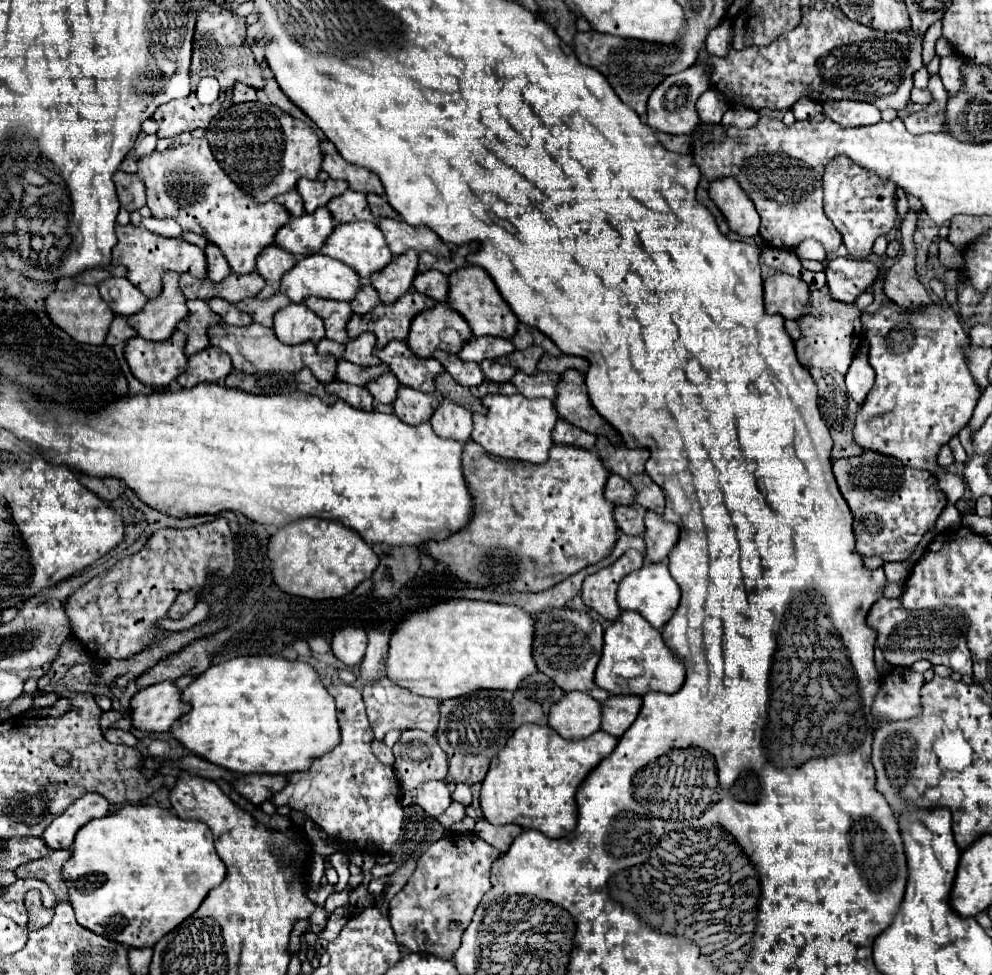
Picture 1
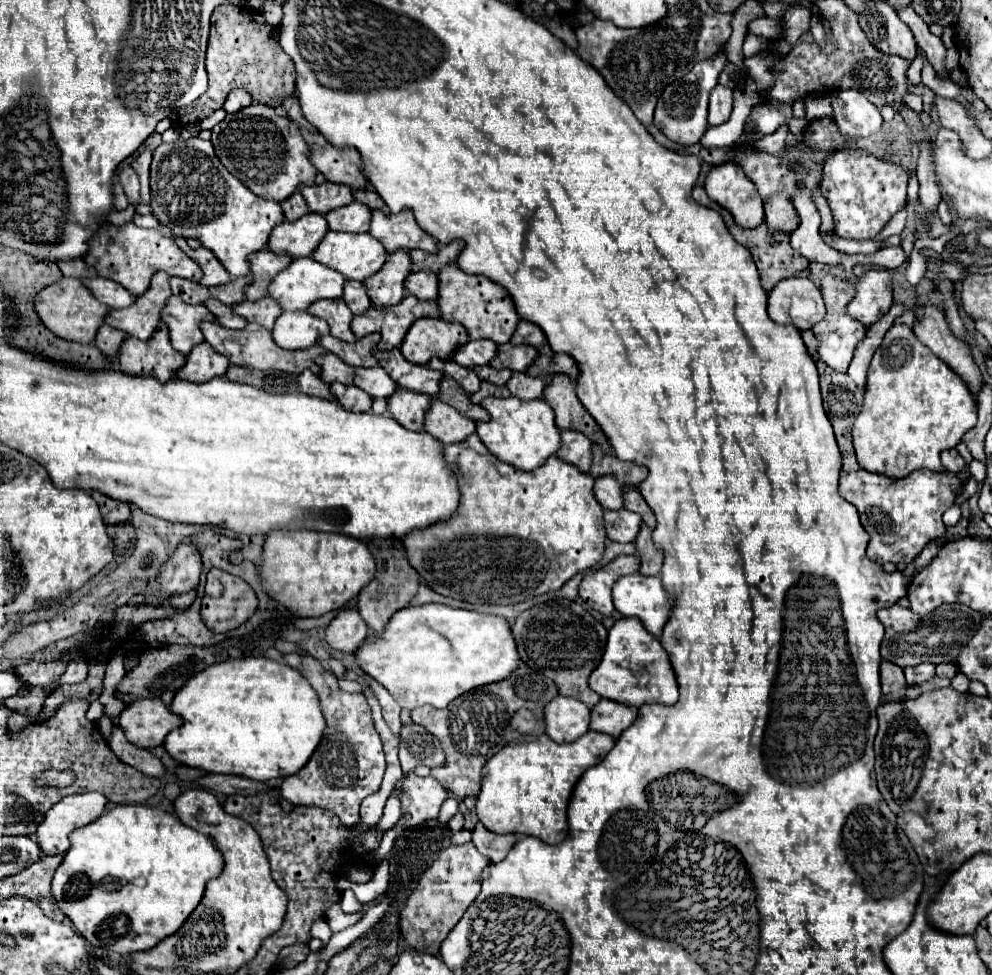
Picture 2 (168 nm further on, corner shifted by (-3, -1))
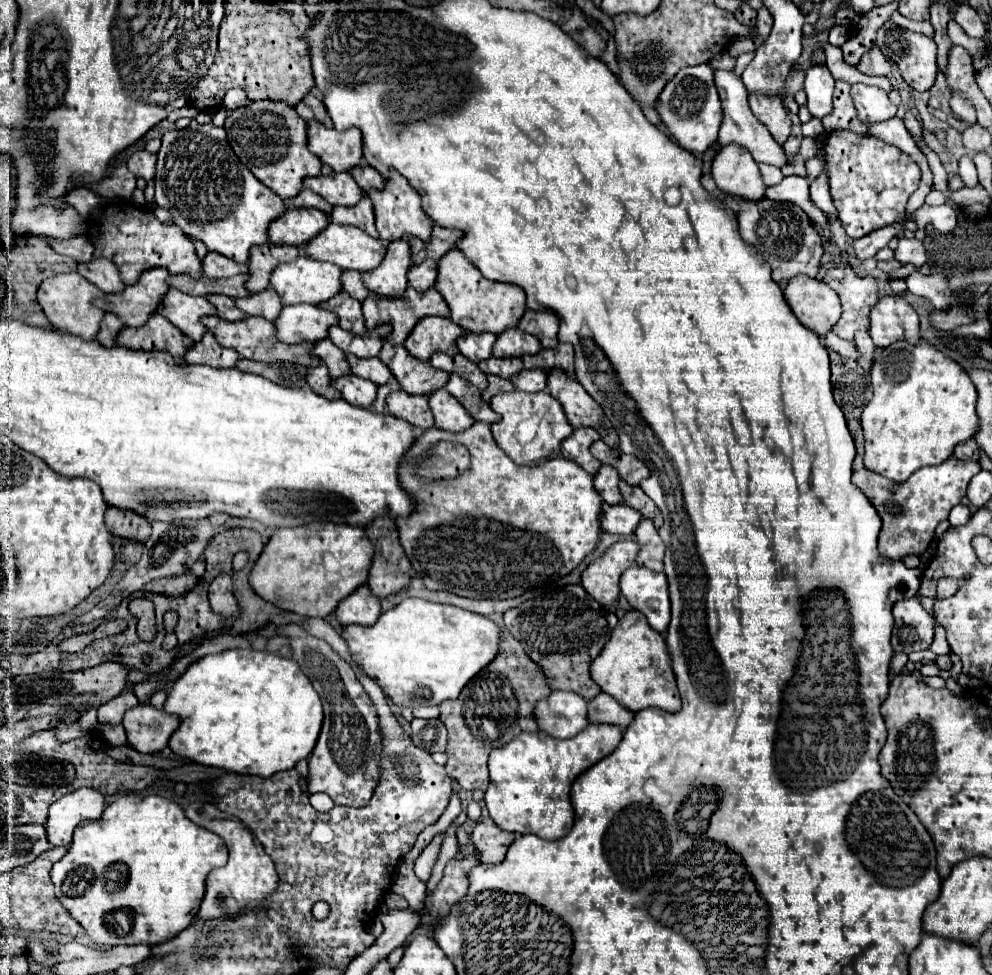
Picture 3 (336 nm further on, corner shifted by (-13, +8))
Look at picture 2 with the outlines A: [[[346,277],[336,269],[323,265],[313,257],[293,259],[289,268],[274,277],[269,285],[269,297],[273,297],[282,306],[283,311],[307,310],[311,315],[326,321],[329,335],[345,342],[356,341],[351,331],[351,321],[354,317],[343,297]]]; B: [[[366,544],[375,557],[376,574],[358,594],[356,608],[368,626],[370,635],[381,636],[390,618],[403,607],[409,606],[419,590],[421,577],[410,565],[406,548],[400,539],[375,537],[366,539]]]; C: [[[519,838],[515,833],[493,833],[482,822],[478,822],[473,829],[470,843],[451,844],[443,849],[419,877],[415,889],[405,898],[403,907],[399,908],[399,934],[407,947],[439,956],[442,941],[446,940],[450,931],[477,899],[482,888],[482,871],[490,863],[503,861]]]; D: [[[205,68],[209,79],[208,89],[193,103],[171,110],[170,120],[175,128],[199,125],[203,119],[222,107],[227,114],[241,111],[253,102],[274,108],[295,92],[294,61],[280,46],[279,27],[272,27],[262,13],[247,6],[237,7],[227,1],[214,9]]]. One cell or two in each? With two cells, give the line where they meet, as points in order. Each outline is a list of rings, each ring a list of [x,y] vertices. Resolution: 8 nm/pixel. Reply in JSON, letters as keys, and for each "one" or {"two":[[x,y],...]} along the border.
{"A":{"two":[[341,298],[320,298],[315,300],[307,310]]},"B":"one","C":{"two":[[471,841],[481,852],[491,862]]},"D":{"two":[[254,101],[243,88],[237,87],[226,96],[223,106]]}}

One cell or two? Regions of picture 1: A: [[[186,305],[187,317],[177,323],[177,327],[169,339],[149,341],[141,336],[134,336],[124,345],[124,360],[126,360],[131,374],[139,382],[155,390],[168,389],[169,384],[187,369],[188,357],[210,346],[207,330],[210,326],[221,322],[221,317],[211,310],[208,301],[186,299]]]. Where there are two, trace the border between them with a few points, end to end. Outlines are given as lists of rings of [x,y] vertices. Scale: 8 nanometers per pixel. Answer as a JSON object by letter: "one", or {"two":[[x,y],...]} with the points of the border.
{"A":{"two":[[176,329],[185,337],[183,351],[187,357]]}}

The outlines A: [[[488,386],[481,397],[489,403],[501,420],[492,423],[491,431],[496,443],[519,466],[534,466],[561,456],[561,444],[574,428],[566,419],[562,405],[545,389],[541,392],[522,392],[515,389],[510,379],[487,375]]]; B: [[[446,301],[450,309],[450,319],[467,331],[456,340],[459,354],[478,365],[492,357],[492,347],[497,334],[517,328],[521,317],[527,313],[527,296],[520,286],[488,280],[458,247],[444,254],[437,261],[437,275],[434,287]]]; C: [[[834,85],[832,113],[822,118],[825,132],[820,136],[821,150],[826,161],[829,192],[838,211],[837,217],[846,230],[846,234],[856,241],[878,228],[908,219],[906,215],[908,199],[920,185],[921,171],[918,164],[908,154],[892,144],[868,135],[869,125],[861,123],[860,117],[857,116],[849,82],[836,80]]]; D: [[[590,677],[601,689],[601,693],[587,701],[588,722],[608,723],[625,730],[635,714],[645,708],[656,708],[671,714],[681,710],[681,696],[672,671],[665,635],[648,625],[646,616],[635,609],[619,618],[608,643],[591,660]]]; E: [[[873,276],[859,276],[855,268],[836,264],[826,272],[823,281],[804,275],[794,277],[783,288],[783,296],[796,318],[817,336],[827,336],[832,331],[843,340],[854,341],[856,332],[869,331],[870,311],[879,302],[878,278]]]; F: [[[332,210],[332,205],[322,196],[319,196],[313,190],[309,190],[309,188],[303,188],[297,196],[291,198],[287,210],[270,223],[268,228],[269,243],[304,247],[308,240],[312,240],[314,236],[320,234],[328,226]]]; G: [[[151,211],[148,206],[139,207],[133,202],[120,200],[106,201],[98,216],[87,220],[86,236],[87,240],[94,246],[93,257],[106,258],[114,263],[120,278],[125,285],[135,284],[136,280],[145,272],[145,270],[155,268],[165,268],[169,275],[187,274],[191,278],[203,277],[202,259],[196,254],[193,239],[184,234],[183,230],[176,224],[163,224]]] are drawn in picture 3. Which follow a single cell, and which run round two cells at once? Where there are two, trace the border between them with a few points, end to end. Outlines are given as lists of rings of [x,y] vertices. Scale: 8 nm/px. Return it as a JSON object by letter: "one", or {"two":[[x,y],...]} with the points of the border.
{"A":{"two":[[515,389],[499,391],[489,402]]},"B":{"two":[[467,333],[488,331],[496,335]]},"C":{"two":[[825,131],[841,128],[850,129],[858,133],[867,133]]},"D":{"two":[[601,692],[608,693],[634,714]]},"E":{"two":[[823,280],[838,296],[842,310],[840,317],[831,330]]},"F":{"two":[[289,205],[295,207],[315,207],[329,216]]},"G":"one"}

